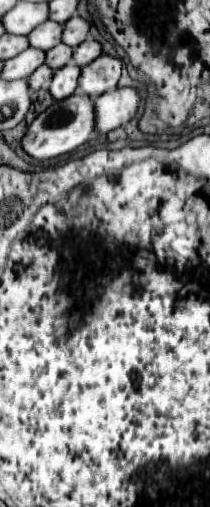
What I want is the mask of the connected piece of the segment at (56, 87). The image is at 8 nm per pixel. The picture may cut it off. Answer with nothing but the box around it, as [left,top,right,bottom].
[49,63,81,101]

